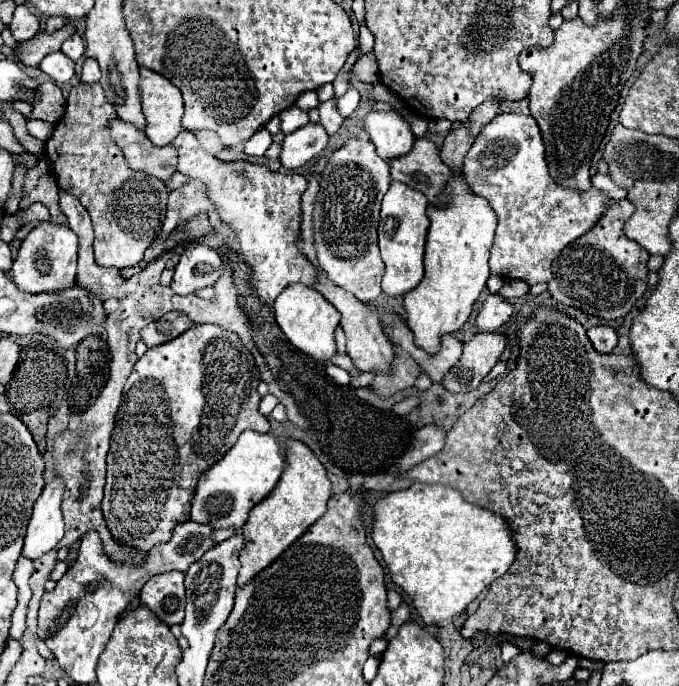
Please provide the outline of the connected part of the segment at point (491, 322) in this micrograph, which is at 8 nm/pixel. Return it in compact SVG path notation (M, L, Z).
M490 294L476 318L476 326L482 332L496 332L502 324L506 324L512 318L512 314L514 314L514 306L508 300Z

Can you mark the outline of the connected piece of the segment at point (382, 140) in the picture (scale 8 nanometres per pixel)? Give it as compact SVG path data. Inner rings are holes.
M396 110L370 112L366 116L364 124L366 124L366 130L370 134L370 140L376 146L378 156L384 162L406 156L414 146L416 138L410 130L410 124L404 122Z

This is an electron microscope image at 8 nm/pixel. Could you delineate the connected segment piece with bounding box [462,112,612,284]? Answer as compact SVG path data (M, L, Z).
M498 114L490 124L482 128L472 148L464 156L462 176L474 194L488 200L490 208L498 218L494 242L490 246L490 270L502 278L518 278L528 284L550 282L550 264L552 260L576 238L586 234L608 210L610 198L598 190L590 188L586 192L568 190L552 180L546 164L546 150L540 136L540 128L532 116L526 114Z

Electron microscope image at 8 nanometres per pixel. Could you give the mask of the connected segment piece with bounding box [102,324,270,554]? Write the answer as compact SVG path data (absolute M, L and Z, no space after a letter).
M194 324L190 330L180 334L176 340L170 340L166 344L160 344L160 346L154 346L154 348L146 350L146 354L134 364L134 370L132 370L132 374L126 380L124 398L122 398L120 410L116 414L116 426L114 426L114 432L112 432L110 452L108 452L108 458L106 458L108 472L106 472L106 488L104 488L104 500L102 500L102 514L104 514L106 526L112 532L114 540L118 540L120 544L136 548L136 550L146 554L156 544L162 544L162 542L170 540L172 530L174 530L176 524L190 520L190 500L194 498L200 474L206 472L210 466L214 466L214 462L222 460L222 456L236 444L238 436L244 430L248 430L248 428L250 430L258 430L258 432L268 432L270 430L270 420L258 412L258 404L260 404L260 396L258 396L258 390L256 390L258 382L260 382L260 372L256 368L254 356L242 344L240 336L230 332L230 330L218 328L214 324Z

